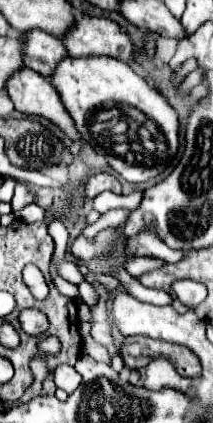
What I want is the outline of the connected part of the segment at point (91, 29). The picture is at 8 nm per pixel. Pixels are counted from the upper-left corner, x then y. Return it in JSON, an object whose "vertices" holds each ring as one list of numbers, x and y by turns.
{"vertices":[[81,17,63,39,69,57,99,57,107,55,125,63,135,59,131,35,115,21,103,17]]}

